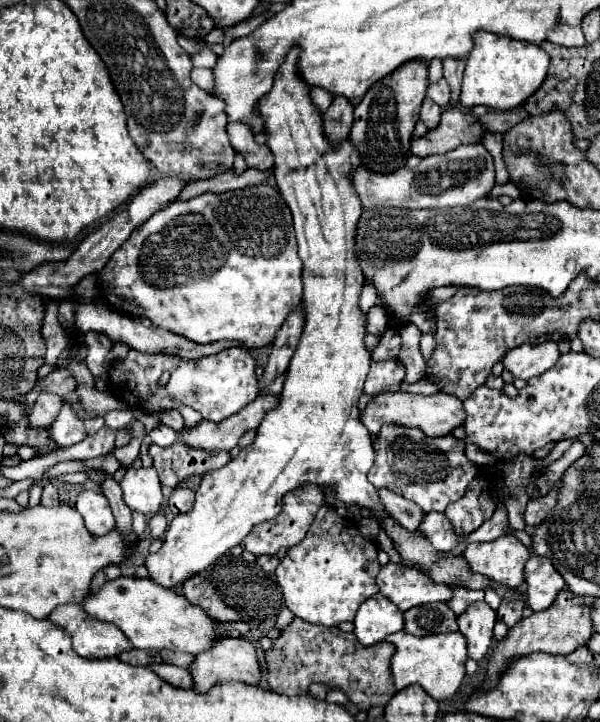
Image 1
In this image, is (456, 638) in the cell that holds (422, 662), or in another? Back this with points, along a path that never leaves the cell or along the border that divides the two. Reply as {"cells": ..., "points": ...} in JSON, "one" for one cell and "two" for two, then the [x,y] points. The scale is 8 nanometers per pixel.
{"cells":"one","points":[[448,644]]}

